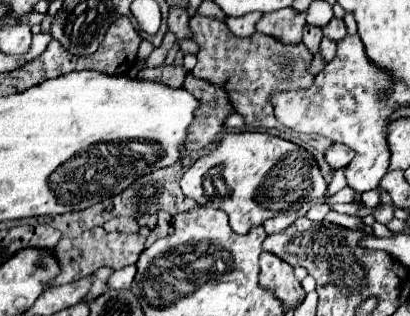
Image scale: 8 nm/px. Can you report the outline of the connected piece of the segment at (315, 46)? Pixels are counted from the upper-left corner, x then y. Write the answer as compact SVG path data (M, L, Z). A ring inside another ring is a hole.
M306 25L302 41L306 43L306 47L308 47L312 53L316 53L316 51L320 49L320 41L322 41L322 29L320 29L320 27L312 27L312 25Z

